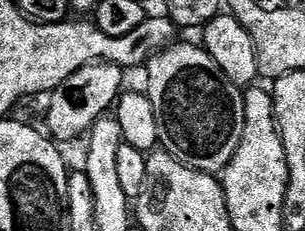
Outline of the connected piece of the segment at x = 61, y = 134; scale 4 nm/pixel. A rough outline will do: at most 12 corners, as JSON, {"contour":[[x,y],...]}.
{"contour":[[106,62],[77,70],[50,93],[46,131],[86,137],[125,88]]}

